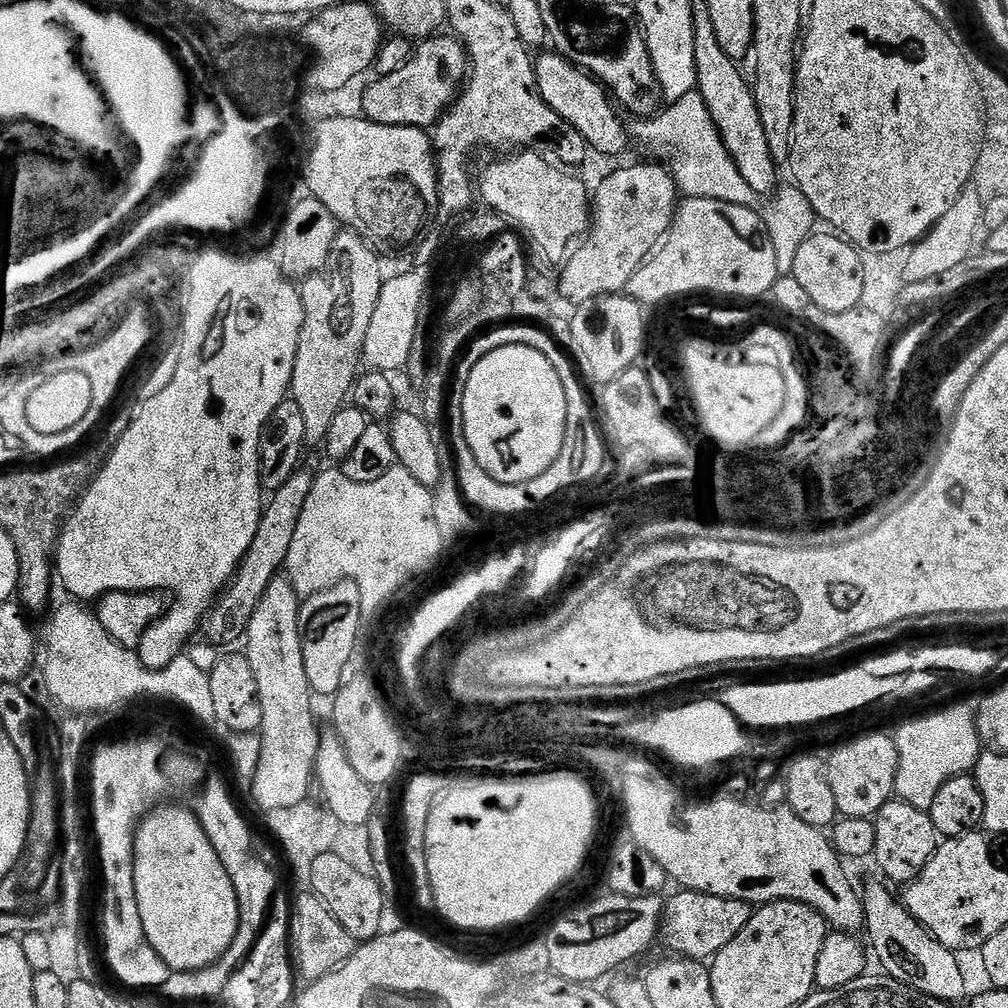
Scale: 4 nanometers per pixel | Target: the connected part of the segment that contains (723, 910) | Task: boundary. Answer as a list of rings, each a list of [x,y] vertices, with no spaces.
[[[688,889],[677,893],[665,903],[664,914],[661,917],[660,938],[674,951],[671,953],[685,959],[709,961],[722,950],[723,946],[726,946],[727,942],[737,936],[754,911],[750,904],[740,899],[726,899]]]

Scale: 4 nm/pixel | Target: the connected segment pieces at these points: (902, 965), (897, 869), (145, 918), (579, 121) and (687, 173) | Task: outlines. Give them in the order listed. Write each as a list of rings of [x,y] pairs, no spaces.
[[[887,883],[884,884],[872,884],[862,892],[864,932],[868,936],[867,943],[874,960],[876,955],[877,962],[884,967],[881,969],[913,992],[921,992],[930,998],[949,1002],[964,1000],[966,995],[958,963],[955,962],[956,953],[942,946],[942,942],[938,942],[932,933],[927,932],[916,921],[914,914],[908,912],[908,907],[898,899],[897,893],[895,896],[891,892],[893,889]]]
[[[893,798],[886,802],[886,806],[882,806],[882,810],[876,812],[874,823],[876,825],[874,861],[876,860],[877,866],[889,876],[887,879],[893,885],[911,884],[922,874],[922,870],[930,862],[938,847],[938,833],[931,815],[923,808],[910,806],[910,802]]]
[[[176,804],[169,808],[153,808],[136,826],[133,862],[134,891],[147,943],[172,972],[198,972],[210,967],[226,951],[230,942],[234,942],[234,934],[240,925],[240,911],[234,882],[230,882],[230,874],[226,874],[226,866],[222,866],[218,858],[218,850],[214,850],[206,830],[200,825],[199,815],[193,809],[191,812]]]
[[[555,50],[541,51],[534,63],[538,90],[546,106],[550,106],[554,114],[566,118],[566,122],[570,122],[570,126],[574,126],[574,130],[578,130],[578,134],[582,134],[582,138],[586,138],[590,146],[606,156],[614,157],[619,157],[629,147],[629,129],[624,129],[623,122],[616,117],[617,109],[609,93],[595,76],[579,68],[577,64],[571,64]]]
[[[698,90],[671,101],[651,118],[637,121],[632,132],[640,132],[640,138],[652,150],[656,150],[658,159],[665,162],[675,178],[677,189],[687,199],[710,198],[712,201],[748,207],[753,207],[757,203],[756,192],[750,189],[746,178],[738,172],[737,164],[731,158],[720,131],[717,130],[713,115],[710,114],[705,99]]]

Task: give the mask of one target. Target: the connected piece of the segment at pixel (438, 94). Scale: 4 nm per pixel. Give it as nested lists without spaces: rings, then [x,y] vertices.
[[[437,34],[415,45],[412,56],[394,74],[373,79],[365,92],[363,115],[374,123],[431,129],[456,103],[470,76],[467,48],[455,35]]]

